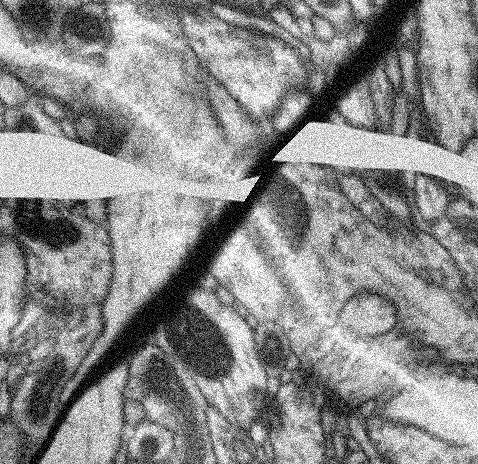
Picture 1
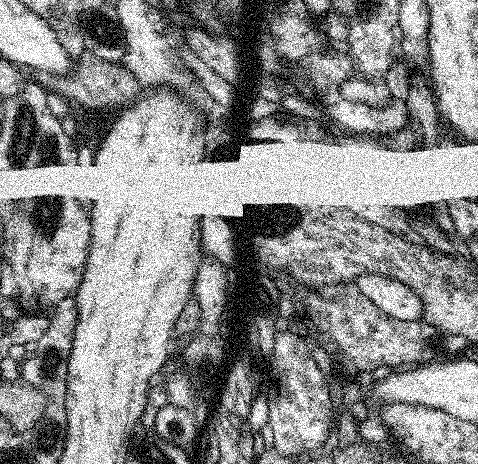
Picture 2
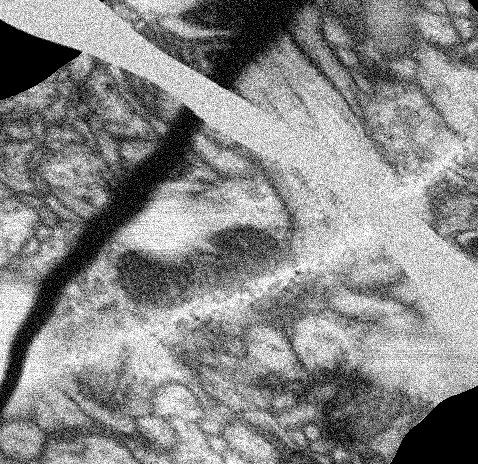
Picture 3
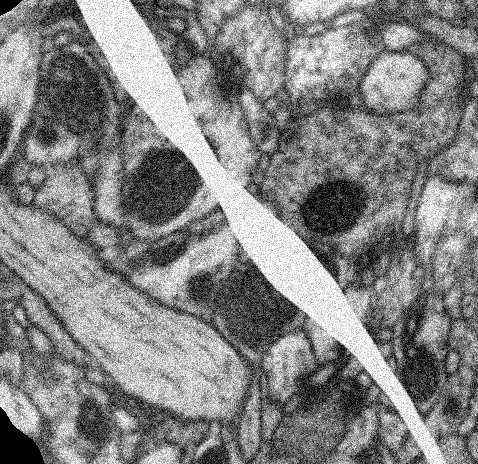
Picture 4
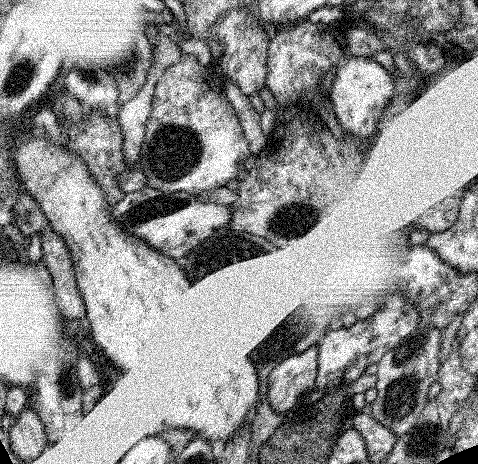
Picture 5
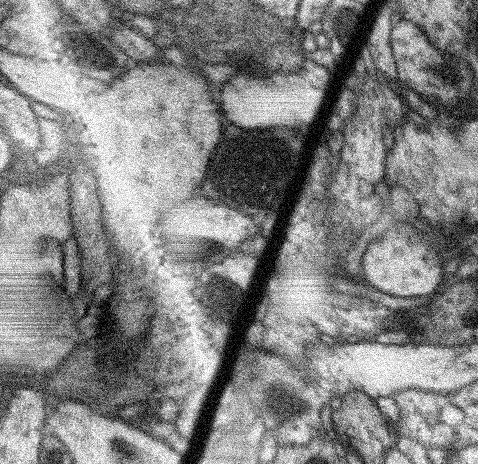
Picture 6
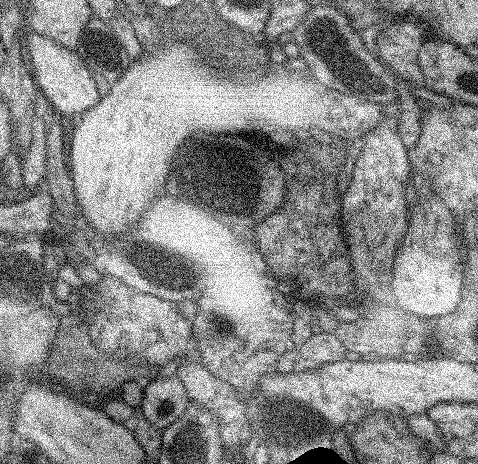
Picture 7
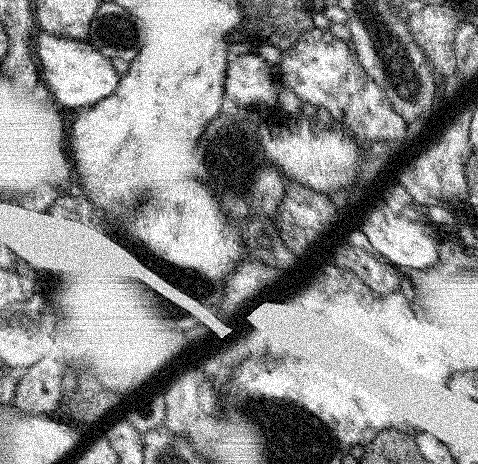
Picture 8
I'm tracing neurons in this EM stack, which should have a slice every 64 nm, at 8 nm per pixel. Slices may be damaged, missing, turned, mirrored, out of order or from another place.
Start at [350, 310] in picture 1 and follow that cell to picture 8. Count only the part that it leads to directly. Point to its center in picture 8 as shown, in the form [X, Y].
[399, 234]

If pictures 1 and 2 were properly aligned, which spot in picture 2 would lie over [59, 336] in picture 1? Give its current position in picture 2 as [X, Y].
[42, 333]

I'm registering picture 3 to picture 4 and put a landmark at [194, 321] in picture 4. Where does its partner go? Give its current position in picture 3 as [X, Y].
[295, 250]

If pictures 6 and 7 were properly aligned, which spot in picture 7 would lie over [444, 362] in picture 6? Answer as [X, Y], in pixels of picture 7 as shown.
[471, 375]

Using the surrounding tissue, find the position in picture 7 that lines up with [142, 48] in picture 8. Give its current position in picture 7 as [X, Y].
[124, 70]

